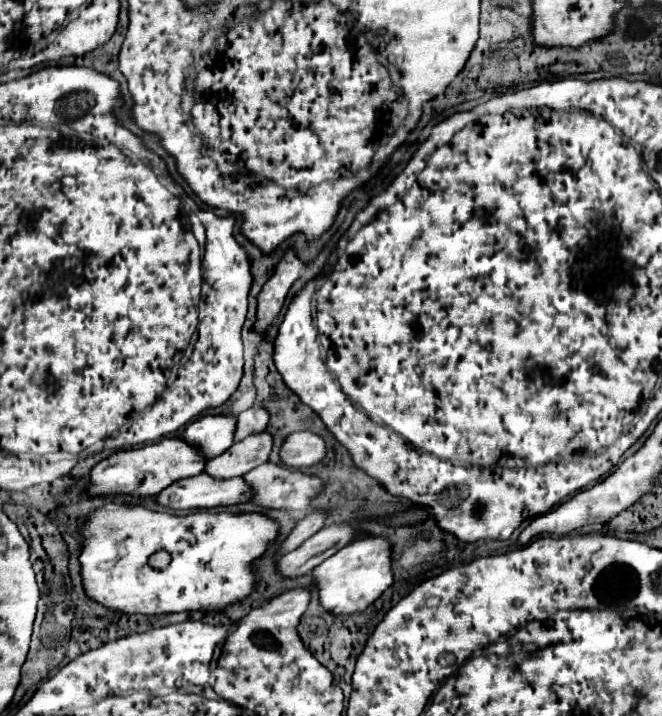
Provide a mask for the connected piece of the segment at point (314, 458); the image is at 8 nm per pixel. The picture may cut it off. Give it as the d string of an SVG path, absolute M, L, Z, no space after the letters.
M298 431L286 437L286 443L280 453L284 465L294 469L306 469L326 457L326 443L320 435L312 431Z

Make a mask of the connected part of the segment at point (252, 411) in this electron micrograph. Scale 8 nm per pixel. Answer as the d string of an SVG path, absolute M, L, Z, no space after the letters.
M254 403L250 409L242 411L238 415L238 425L236 425L236 441L242 441L250 433L264 431L270 421L270 413L262 409L260 403Z

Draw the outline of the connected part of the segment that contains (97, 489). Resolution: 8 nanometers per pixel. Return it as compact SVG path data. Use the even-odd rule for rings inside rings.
M164 437L158 443L140 449L122 449L100 461L90 473L88 491L92 495L158 495L162 489L170 487L174 481L196 477L204 471L208 457L182 437Z

